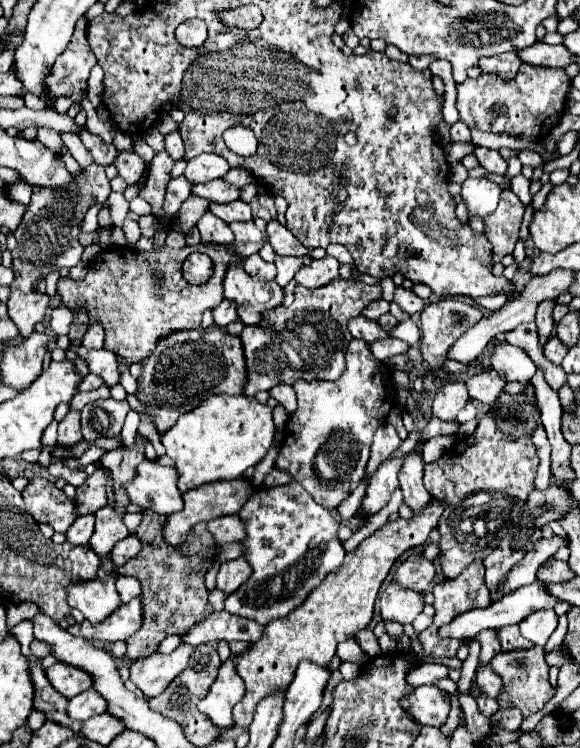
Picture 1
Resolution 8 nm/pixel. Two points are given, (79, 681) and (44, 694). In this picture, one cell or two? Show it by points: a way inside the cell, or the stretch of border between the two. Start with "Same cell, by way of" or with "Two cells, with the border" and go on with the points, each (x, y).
Two cells, with the border (45, 671), (45, 676), (51, 683), (51, 686), (60, 695), (68, 699)

